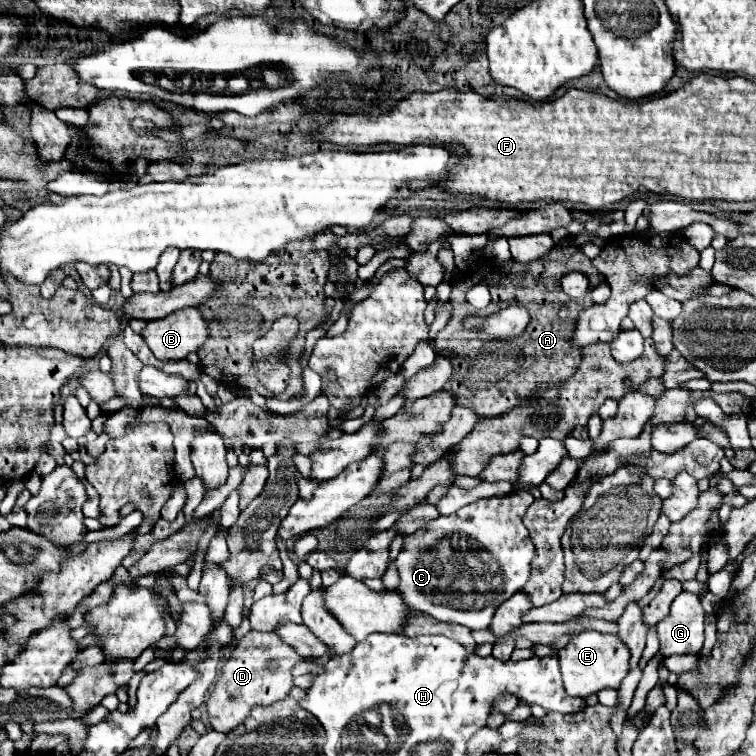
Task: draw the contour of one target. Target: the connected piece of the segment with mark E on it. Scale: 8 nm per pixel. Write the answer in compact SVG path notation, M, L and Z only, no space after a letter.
M586 630L578 636L574 636L560 652L558 660L562 666L562 678L566 684L566 690L570 696L592 696L598 694L604 688L618 690L626 674L630 672L630 650L626 644L614 636L598 634L594 630Z

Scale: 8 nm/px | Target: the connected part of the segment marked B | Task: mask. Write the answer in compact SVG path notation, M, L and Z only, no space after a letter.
M196 306L180 308L172 314L168 314L166 318L148 322L146 328L142 330L142 336L158 360L162 360L162 362L184 360L188 354L196 352L208 340L208 322L202 318L200 308L196 308Z

